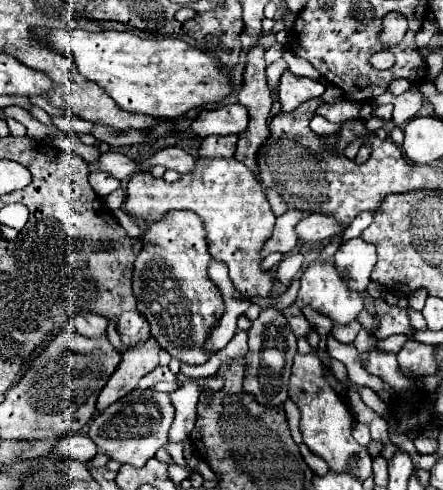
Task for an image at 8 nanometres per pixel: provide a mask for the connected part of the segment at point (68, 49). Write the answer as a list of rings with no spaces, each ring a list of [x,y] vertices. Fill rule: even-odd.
[[[39,29],[39,35],[51,43],[53,49],[63,51],[75,59],[77,65],[81,65],[81,75],[89,81],[95,81],[99,87],[105,89],[113,101],[131,113],[143,113],[159,119],[177,119],[185,115],[191,109],[209,105],[209,103],[221,103],[225,97],[231,95],[231,77],[229,73],[211,59],[203,49],[197,49],[183,39],[177,37],[137,37],[129,31],[105,31],[105,33],[89,33],[83,29],[59,29],[59,31],[45,31]]]

